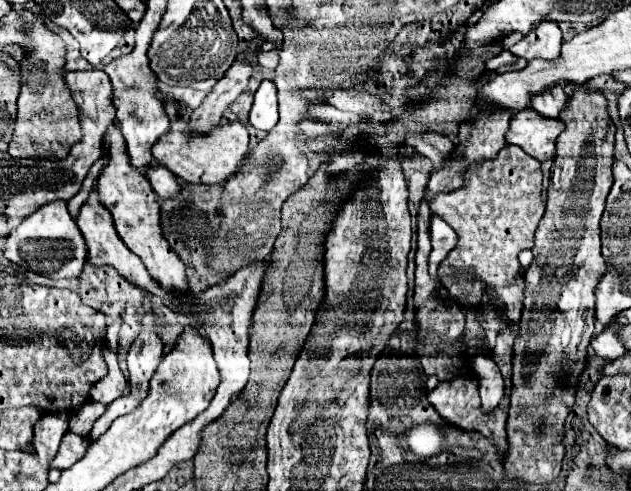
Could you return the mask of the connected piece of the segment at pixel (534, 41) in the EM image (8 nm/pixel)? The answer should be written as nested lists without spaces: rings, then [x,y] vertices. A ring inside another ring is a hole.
[[[543,22],[529,36],[525,36],[517,44],[513,44],[511,52],[525,60],[533,60],[533,58],[555,60],[559,56],[561,44],[563,44],[563,40],[561,40],[559,26],[555,22]]]

